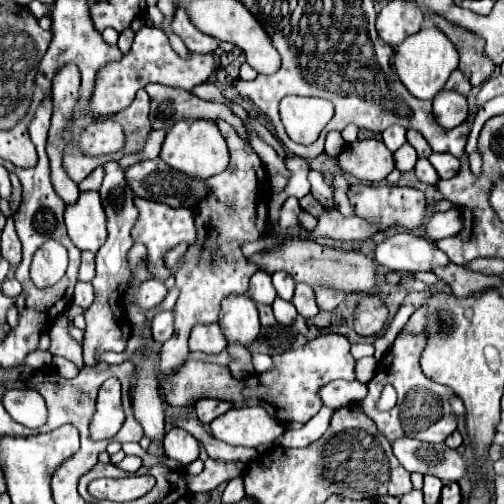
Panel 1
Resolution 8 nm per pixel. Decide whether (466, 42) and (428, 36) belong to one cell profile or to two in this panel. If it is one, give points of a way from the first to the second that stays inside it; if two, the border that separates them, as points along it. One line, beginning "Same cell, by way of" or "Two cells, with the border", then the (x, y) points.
Two cells, with the border (430, 24), (438, 27), (445, 33), (459, 52), (458, 70)

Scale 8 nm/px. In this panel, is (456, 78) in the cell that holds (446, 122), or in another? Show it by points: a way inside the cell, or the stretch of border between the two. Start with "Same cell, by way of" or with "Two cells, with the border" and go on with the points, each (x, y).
Two cells, with the border (444, 90), (461, 93), (461, 95), (464, 95), (467, 98)

